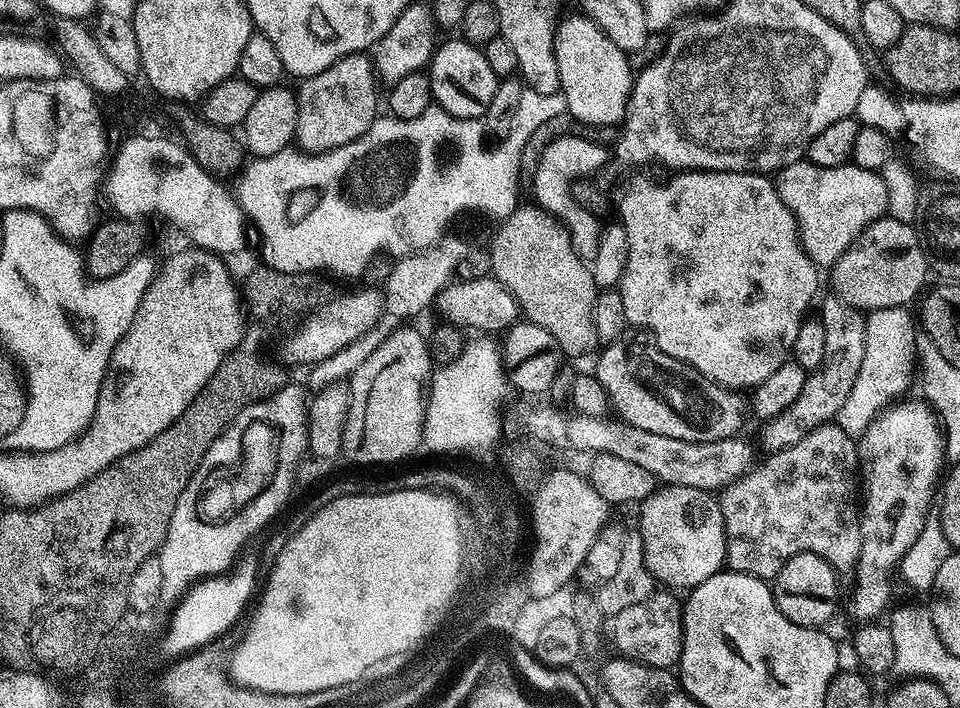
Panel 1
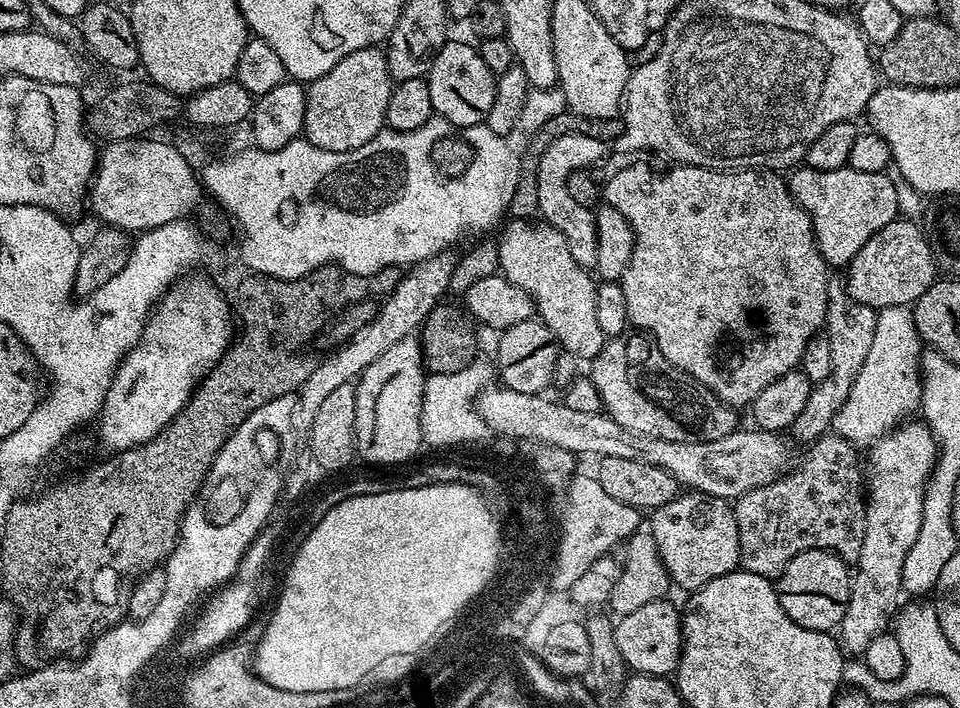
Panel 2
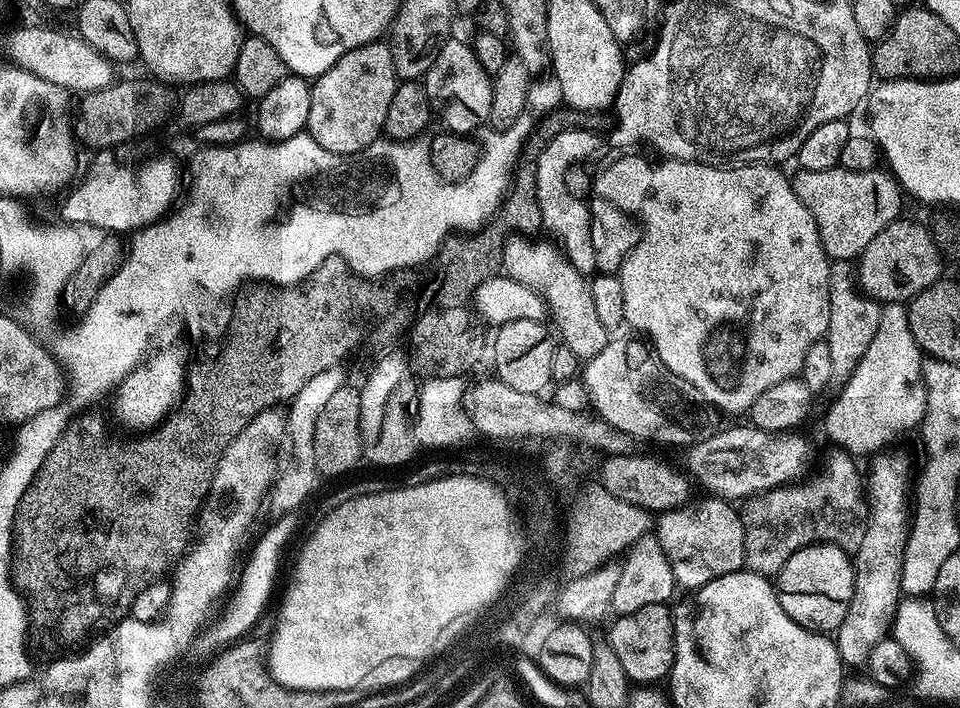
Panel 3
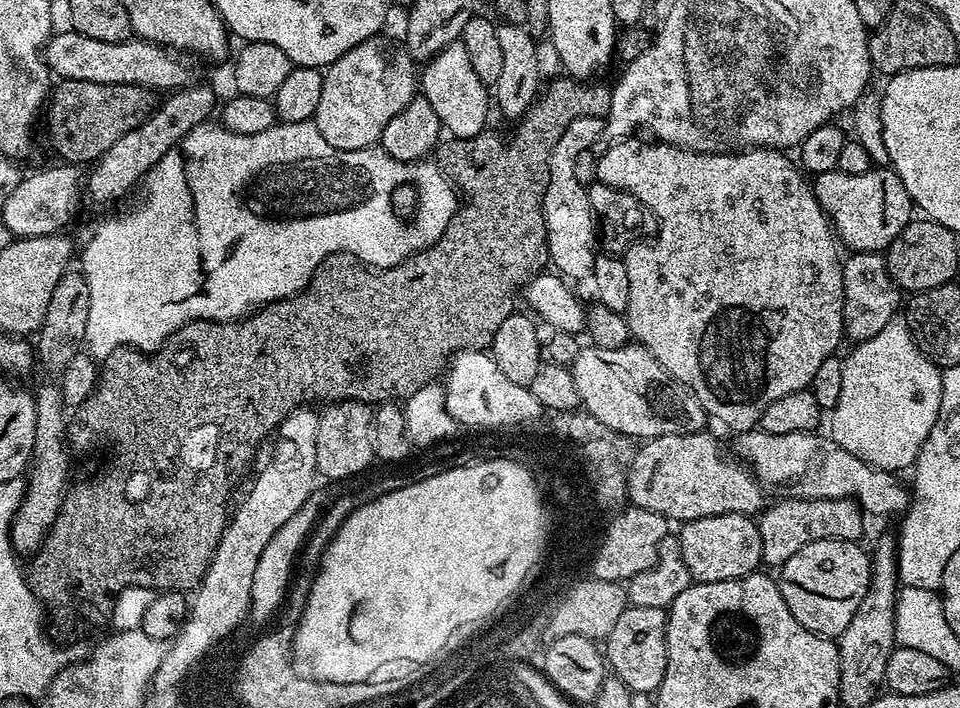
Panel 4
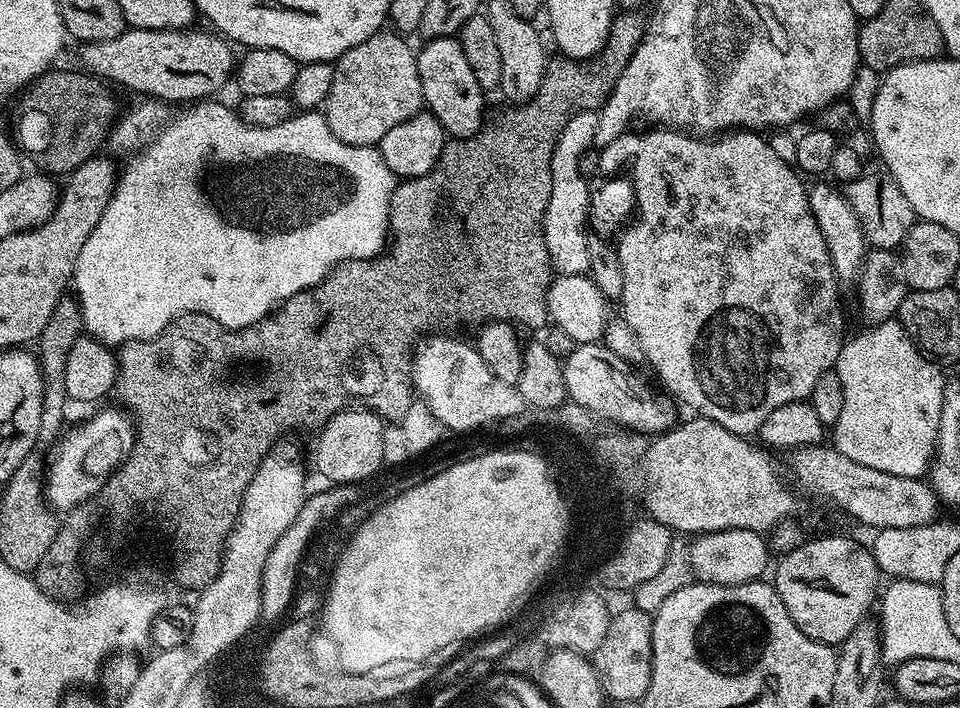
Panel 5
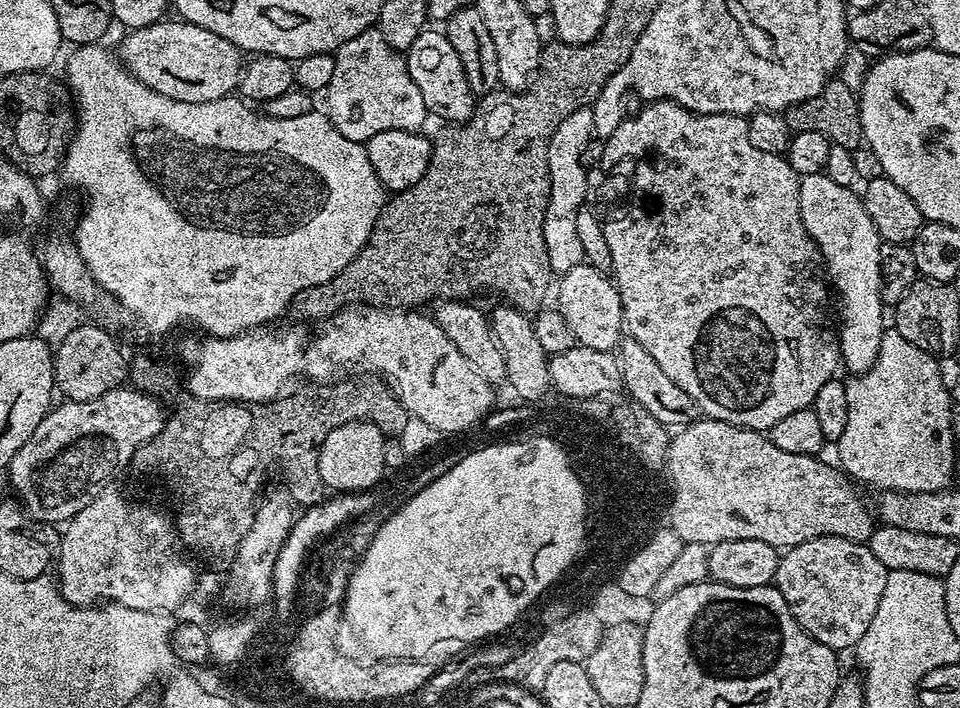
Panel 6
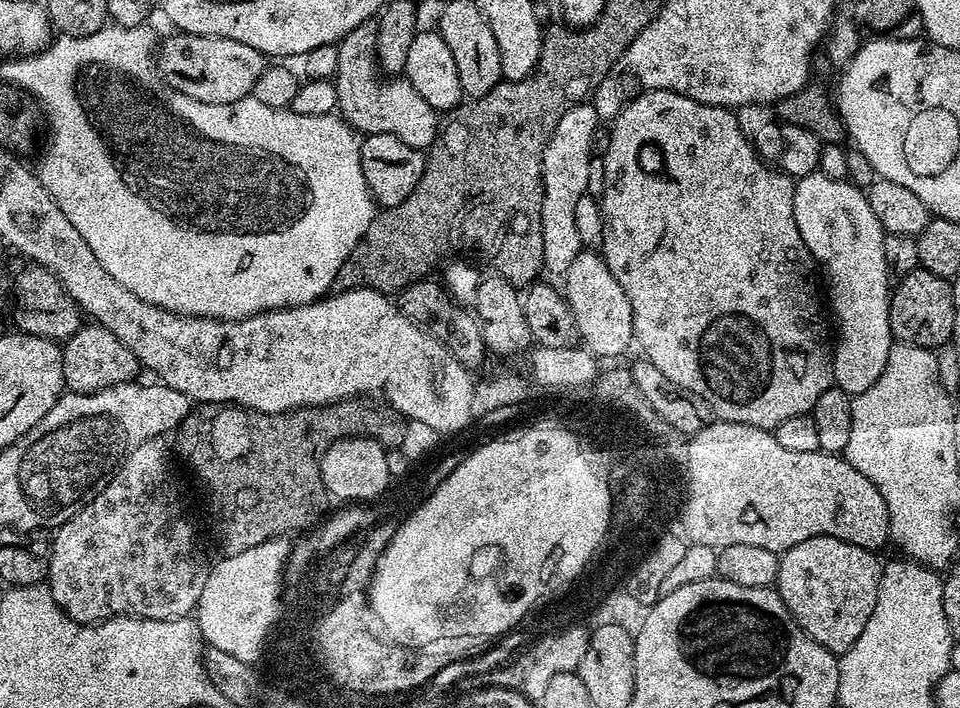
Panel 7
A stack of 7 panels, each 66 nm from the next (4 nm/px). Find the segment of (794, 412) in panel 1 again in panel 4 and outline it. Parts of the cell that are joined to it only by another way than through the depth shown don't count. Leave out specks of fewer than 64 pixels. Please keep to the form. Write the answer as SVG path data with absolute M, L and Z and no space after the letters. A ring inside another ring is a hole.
M852 252L843 257L844 335L852 342L869 340L902 308L902 292L888 273L887 259L878 252Z

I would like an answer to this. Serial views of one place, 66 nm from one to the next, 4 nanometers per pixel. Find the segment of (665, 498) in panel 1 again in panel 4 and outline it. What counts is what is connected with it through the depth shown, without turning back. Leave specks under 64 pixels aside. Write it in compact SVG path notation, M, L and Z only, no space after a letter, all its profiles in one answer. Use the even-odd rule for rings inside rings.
M737 512L722 514L721 516L707 516L697 520L689 520L679 525L678 539L682 550L682 562L686 562L686 570L692 575L693 581L705 584L706 582L726 582L737 580L743 576L750 576L762 564L762 540L760 525L752 516L743 516Z

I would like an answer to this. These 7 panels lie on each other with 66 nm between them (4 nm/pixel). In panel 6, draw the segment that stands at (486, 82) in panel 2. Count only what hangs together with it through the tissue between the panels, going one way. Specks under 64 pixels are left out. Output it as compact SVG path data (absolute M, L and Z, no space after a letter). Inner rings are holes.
M425 30L414 38L414 42L406 53L410 78L414 78L414 86L422 93L422 102L426 102L429 113L433 117L441 116L453 125L463 124L476 109L478 97L470 90L470 82L466 82L466 70L462 70L462 61L454 46L450 46L450 38L443 32Z

